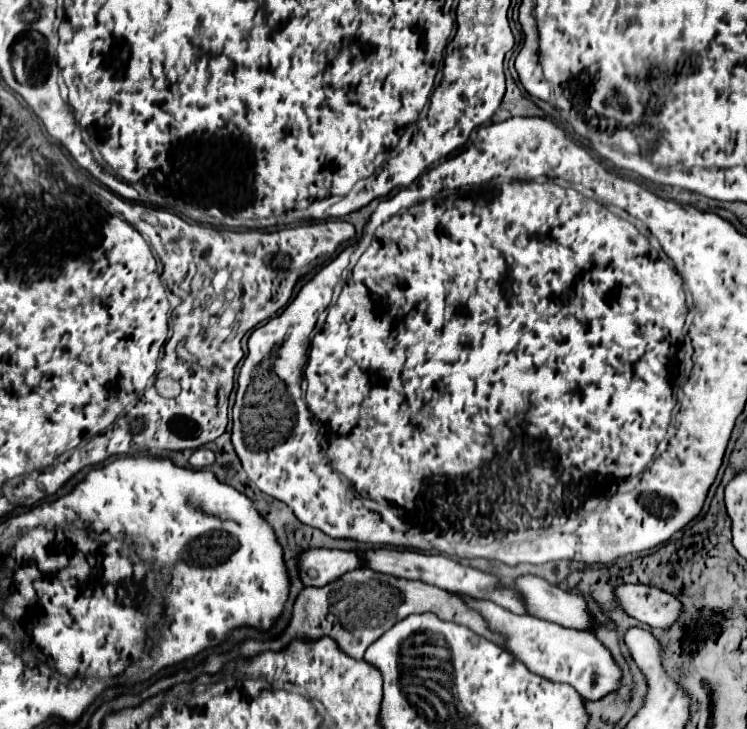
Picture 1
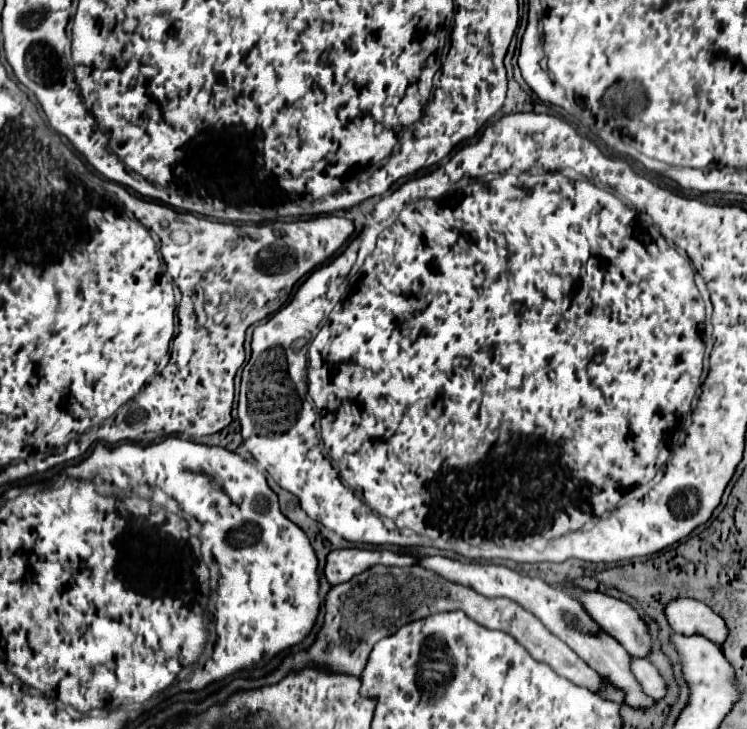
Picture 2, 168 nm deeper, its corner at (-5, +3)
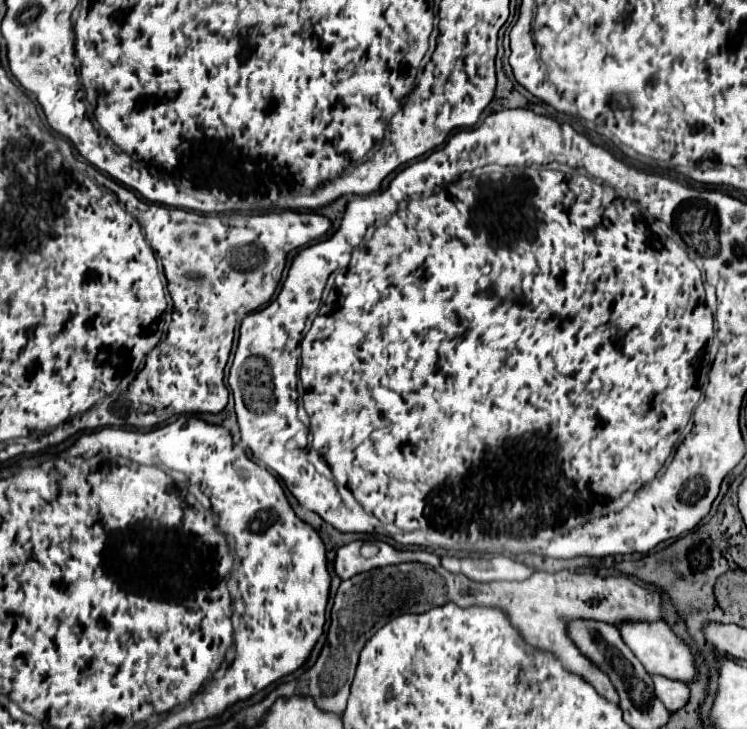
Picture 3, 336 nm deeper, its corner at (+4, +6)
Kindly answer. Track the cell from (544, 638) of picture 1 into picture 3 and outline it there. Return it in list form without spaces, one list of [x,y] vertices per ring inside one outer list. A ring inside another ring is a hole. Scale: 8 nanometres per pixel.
[[[652,675],[652,681],[654,681],[656,697],[664,703],[664,707],[668,711],[680,709],[688,701],[688,687],[684,683],[672,681],[672,679],[660,677],[660,675]]]

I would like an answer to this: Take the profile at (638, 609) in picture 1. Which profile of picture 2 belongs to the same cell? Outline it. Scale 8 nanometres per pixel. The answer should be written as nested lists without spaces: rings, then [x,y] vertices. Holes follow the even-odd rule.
[[[691,598],[673,600],[665,608],[665,614],[671,628],[677,634],[685,634],[685,636],[701,634],[717,644],[723,644],[727,640],[729,630],[725,620],[699,600],[691,600]]]

